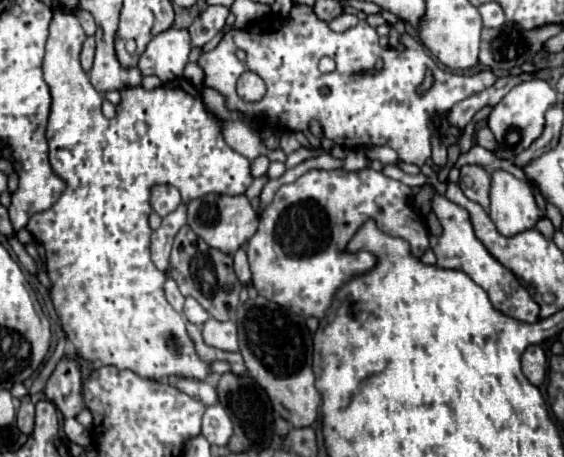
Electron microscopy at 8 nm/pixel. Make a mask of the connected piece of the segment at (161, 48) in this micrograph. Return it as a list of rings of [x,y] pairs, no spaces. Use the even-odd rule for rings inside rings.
[[[170,28],[152,38],[138,62],[142,76],[158,76],[162,82],[170,82],[182,76],[190,54],[188,30]]]

